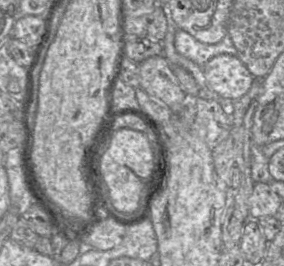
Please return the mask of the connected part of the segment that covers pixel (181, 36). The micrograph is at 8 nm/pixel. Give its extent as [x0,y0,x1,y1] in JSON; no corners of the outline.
[174,29,237,67]

